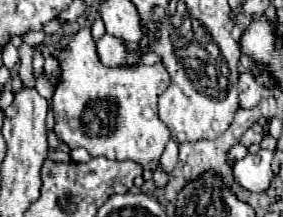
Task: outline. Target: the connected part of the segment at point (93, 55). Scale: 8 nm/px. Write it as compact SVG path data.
M81 29L61 51L59 55L61 65L61 77L55 87L55 95L51 99L53 113L55 113L55 135L65 141L71 149L73 147L85 147L91 157L105 157L111 161L135 161L143 165L145 169L155 171L161 159L161 153L165 149L165 143L169 141L171 133L157 117L157 99L159 95L169 87L169 73L163 65L139 65L135 69L109 69L103 67L95 43L91 37L91 29Z

